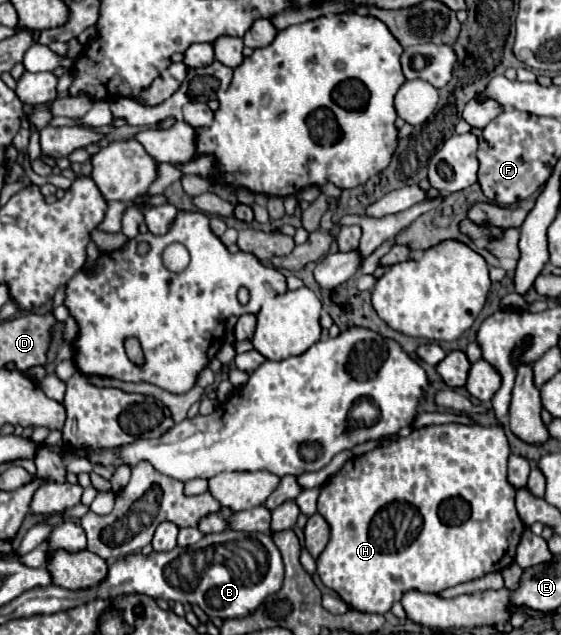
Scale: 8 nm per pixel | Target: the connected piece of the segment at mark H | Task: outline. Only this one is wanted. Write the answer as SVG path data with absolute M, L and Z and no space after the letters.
M447 423L447 425L431 425L431 427L421 427L421 429L413 429L407 437L403 437L403 439L397 439L397 441L391 441L387 447L375 447L373 451L369 451L369 453L365 453L365 455L359 455L359 457L353 457L353 459L349 459L343 467L341 467L341 471L339 473L335 473L333 477L329 477L323 485L321 485L321 493L319 493L319 499L317 499L317 511L319 511L319 515L323 515L323 519L329 523L329 529L331 529L331 539L329 539L329 543L327 543L327 547L323 549L323 553L317 557L317 573L319 573L319 577L321 577L321 581L323 581L323 585L327 585L329 589L333 589L351 609L357 609L357 611L363 611L363 613L387 613L389 609L391 609L391 605L395 603L395 601L399 601L401 599L401 595L405 593L405 591L411 591L411 589L415 589L415 591L423 591L423 593L439 593L439 591L443 591L443 589L449 589L449 587L455 587L455 585L459 585L459 583L467 583L467 581L473 581L473 579L479 579L479 577L483 577L483 575L487 575L487 573L493 573L493 571L497 571L497 563L503 559L503 555L507 553L507 549L509 549L509 541L513 541L513 547L515 547L515 543L519 543L519 537L521 537L521 531L523 531L523 521L519 519L519 515L517 515L517 509L515 509L515 489L509 485L509 481L507 481L507 457L509 457L509 445L507 445L507 437L505 437L505 433L503 433L503 429L501 427L495 427L495 425L491 425L491 427L481 427L481 425L461 425L461 423Z

